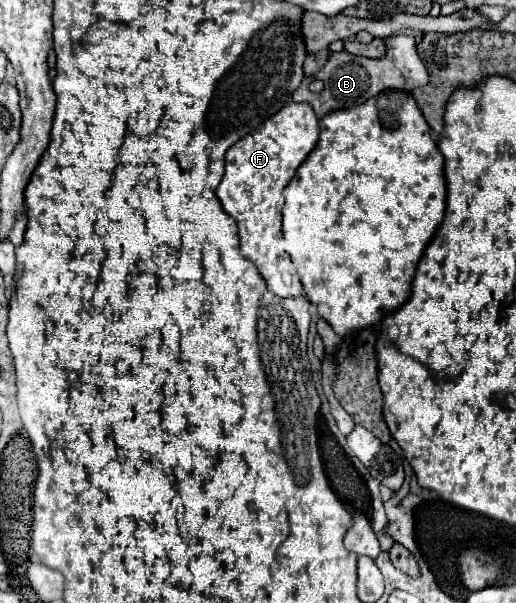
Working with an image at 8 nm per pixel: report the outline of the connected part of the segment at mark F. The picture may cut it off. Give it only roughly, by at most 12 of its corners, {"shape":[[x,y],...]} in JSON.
{"shape":[[287,103],[225,155],[217,187],[241,255],[301,297],[285,259],[283,189],[319,137]]}

